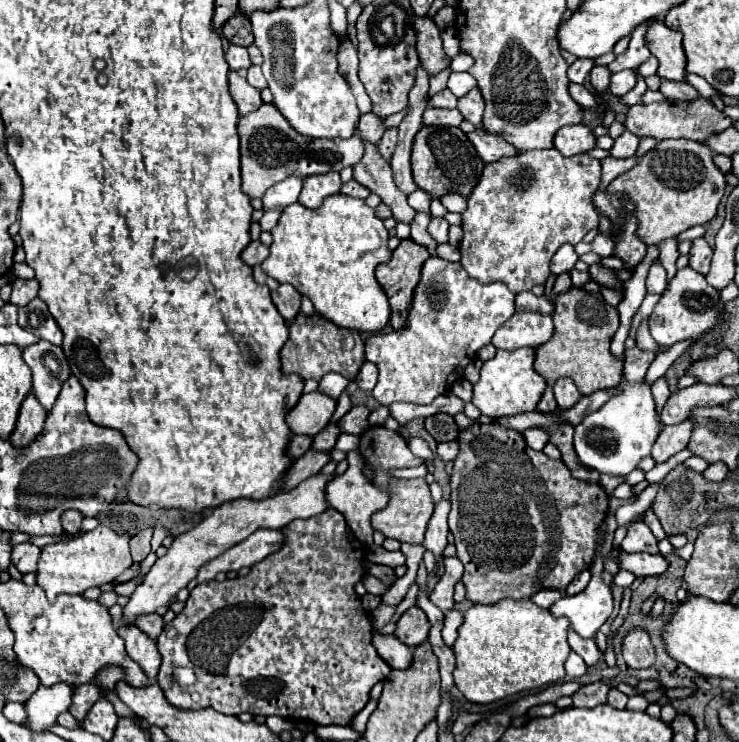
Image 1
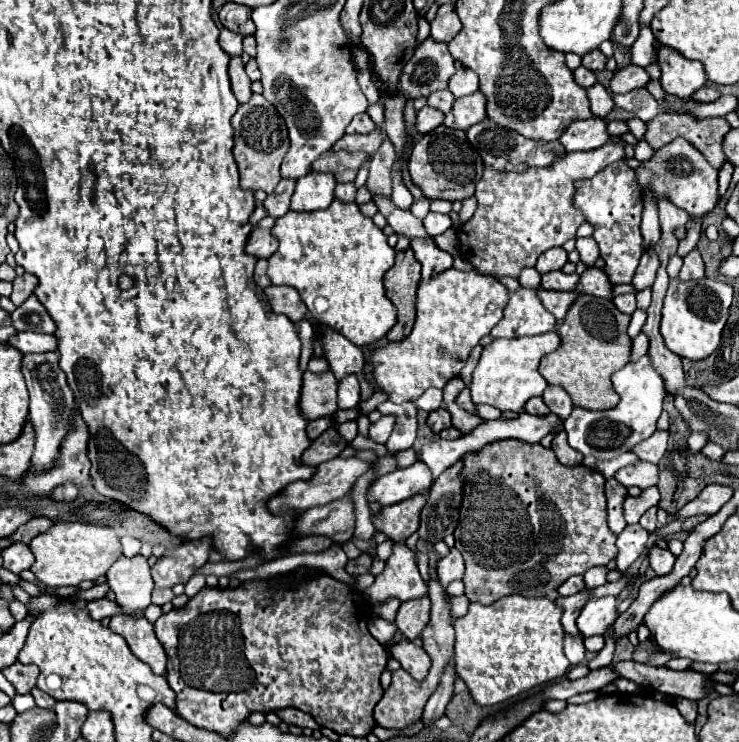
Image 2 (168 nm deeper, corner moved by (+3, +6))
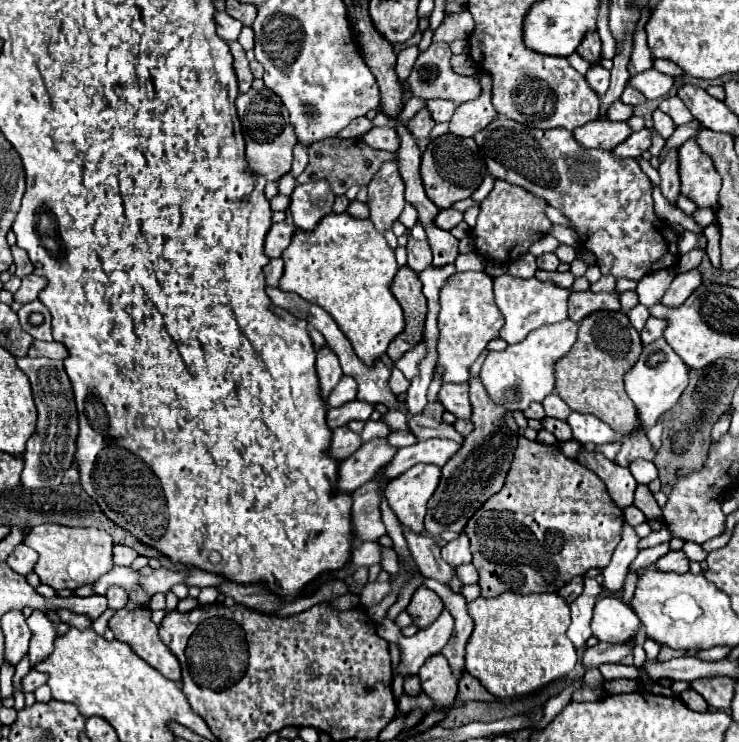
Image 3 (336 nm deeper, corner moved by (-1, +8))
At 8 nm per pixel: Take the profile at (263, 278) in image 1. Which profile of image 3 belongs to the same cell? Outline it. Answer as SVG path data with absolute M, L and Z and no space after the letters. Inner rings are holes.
M272 258L268 266L264 266L264 276L268 286L278 286L278 280L282 276L282 258Z

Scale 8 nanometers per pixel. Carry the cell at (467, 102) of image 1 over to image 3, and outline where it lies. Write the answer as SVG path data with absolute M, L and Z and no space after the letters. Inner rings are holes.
M482 72L480 84L482 84L482 96L472 100L472 102L464 102L456 108L456 112L450 120L450 132L452 134L462 136L462 138L474 136L478 130L486 128L496 118L496 110L492 106L490 76L486 72Z

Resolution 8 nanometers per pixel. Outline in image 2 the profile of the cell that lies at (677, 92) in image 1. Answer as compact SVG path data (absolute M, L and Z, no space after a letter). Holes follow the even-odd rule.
M702 86L698 92L696 92L696 102L714 102L720 98L720 92L714 88L714 86Z

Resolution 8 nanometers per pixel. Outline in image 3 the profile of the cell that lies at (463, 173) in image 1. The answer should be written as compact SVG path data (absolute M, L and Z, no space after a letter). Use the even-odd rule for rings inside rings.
M444 134L426 146L422 152L422 166L420 166L420 176L426 188L428 198L438 206L438 208L448 208L450 204L468 198L484 180L488 174L484 158L478 152L478 146L472 138L460 138L454 134Z

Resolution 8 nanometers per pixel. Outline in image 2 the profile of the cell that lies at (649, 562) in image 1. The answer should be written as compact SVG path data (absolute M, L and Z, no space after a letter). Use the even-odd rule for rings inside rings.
M654 546L654 548L650 550L650 566L652 566L652 570L654 570L658 576L670 574L674 562L676 562L676 556L674 556L670 550L664 550L664 548L658 548L658 546Z

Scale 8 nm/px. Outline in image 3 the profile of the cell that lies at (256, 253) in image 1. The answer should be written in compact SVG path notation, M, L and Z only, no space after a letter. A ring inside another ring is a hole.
M286 222L272 224L264 240L264 254L270 258L278 258L284 252L284 248L290 244L292 232L294 232L294 224L286 224Z

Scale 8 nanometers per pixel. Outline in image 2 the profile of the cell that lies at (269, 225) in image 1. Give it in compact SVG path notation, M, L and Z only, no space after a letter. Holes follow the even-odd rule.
M282 178L280 184L276 186L274 194L272 196L266 196L264 206L268 210L268 216L280 218L280 216L284 216L290 210L290 196L294 192L294 186L296 186L296 180Z

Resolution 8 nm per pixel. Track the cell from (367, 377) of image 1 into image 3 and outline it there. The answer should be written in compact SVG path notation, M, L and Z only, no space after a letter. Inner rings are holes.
M344 376L338 382L338 386L332 390L332 394L328 396L328 404L330 406L342 406L346 402L352 402L352 400L356 400L356 392L358 392L356 380L352 380L350 376Z

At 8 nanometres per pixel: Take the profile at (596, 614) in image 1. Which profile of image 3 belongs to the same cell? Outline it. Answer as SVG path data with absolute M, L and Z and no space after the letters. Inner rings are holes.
M608 596L596 602L590 626L598 640L626 642L638 634L640 618L620 598Z

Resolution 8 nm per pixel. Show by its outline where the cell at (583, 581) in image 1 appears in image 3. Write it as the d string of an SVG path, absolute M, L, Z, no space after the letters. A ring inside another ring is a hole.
M578 576L578 578L572 578L564 588L558 590L558 594L566 600L566 602L574 602L584 590L584 580Z

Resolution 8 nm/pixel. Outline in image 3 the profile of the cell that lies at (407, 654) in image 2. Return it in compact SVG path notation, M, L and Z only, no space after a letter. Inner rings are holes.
M442 654L430 656L422 664L418 676L420 676L420 682L422 682L422 690L434 700L436 708L444 708L444 706L454 704L458 682L452 676L448 662Z

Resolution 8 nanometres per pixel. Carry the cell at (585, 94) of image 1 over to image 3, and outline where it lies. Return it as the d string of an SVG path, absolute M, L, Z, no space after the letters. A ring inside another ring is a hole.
M616 100L612 108L608 108L608 120L628 120L632 116L632 106Z

